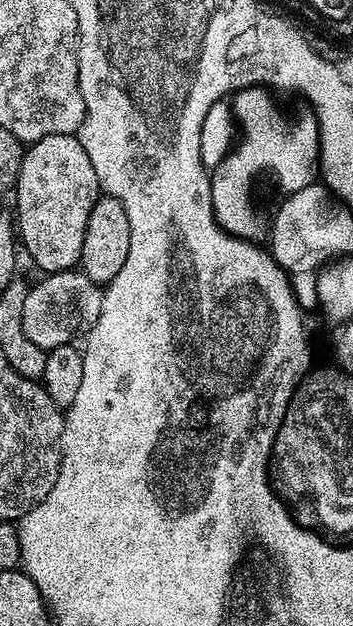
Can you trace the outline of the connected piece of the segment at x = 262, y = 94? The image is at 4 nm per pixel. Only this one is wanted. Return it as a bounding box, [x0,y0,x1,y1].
[211,86,321,240]

